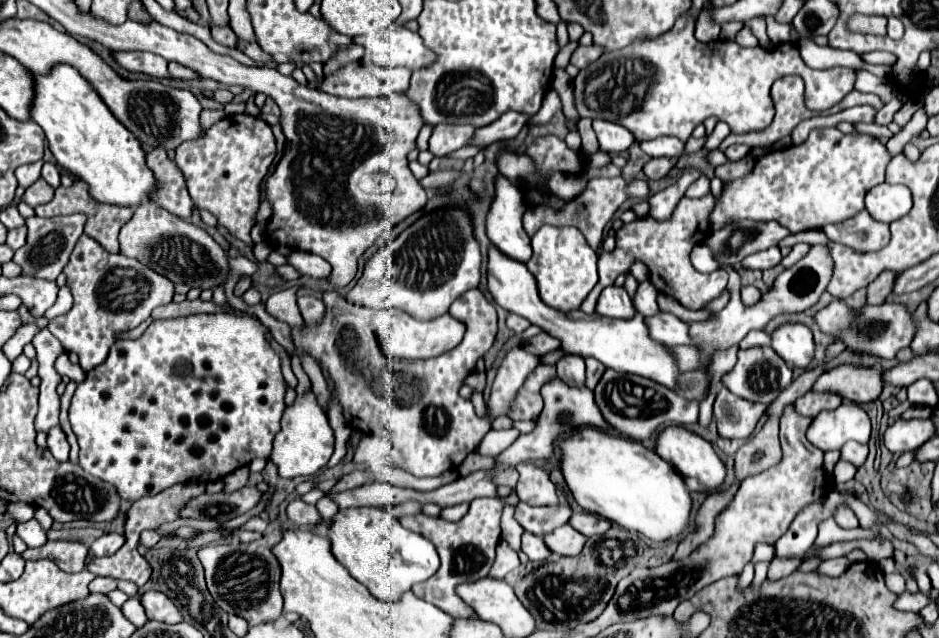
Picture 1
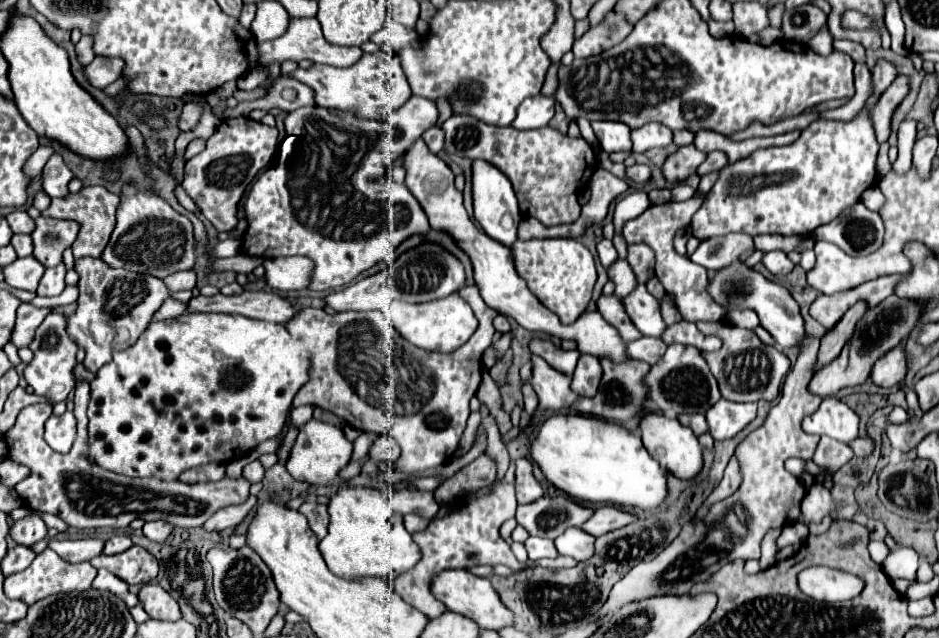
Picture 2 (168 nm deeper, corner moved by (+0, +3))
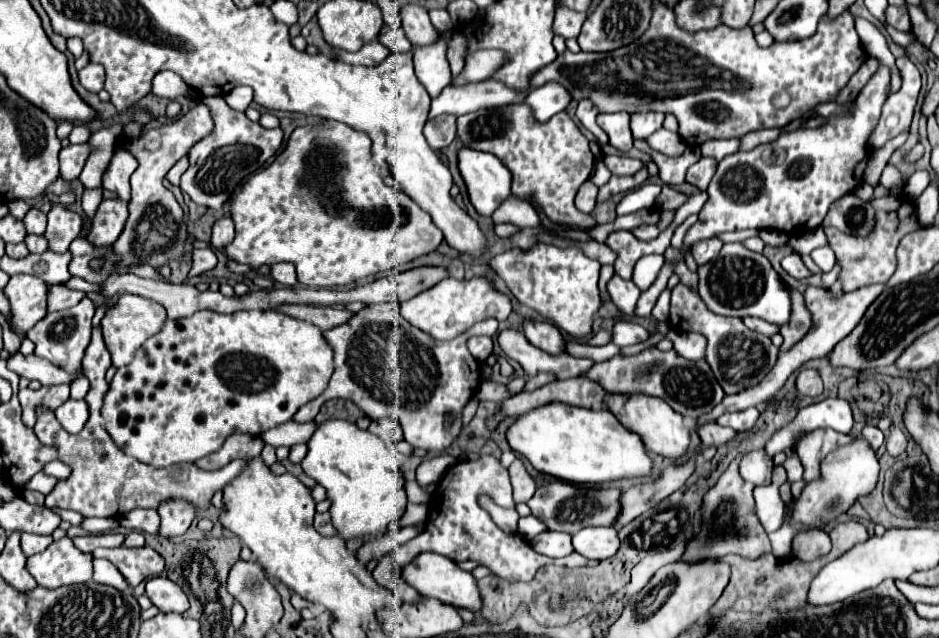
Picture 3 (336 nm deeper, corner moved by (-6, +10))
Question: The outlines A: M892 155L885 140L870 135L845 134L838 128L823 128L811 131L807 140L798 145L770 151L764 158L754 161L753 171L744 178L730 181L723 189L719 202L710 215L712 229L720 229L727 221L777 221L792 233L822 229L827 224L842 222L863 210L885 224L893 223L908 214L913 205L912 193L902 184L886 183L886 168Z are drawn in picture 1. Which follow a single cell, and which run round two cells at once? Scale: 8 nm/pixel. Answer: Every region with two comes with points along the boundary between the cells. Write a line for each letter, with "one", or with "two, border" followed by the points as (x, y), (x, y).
A: two, border (885, 183), (878, 183), (865, 195), (864, 207), (866, 209)

